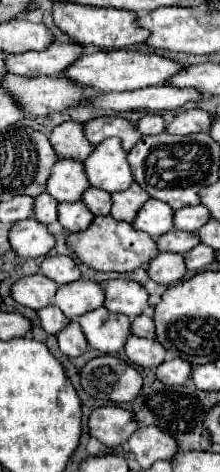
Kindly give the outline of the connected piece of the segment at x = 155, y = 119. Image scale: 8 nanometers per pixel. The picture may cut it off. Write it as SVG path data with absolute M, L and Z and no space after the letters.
M144 114L136 124L140 134L162 134L166 130L166 122L160 114Z

